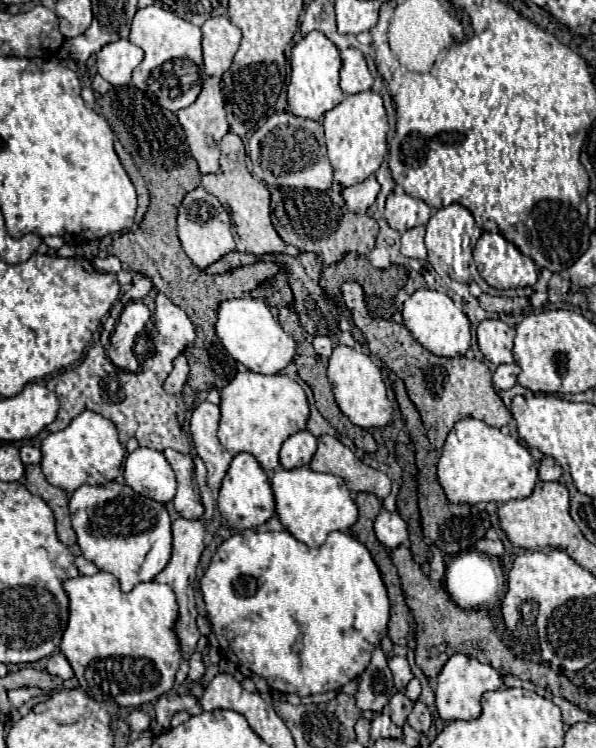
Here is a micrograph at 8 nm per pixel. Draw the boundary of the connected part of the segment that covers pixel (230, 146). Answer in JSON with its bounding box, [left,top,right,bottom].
[201,137,287,255]

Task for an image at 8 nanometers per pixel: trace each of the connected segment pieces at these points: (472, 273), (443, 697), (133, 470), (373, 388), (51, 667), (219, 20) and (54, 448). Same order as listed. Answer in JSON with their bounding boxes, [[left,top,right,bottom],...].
[[425,203,483,283],[435,653,503,721],[123,449,177,505],[327,345,393,429],[47,653,73,679],[201,15,241,77],[41,411,127,493]]

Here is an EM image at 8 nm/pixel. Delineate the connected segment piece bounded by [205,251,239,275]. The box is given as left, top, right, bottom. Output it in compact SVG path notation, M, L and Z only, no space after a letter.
M235 251L235 253L231 253L231 255L227 255L227 257L219 259L219 261L217 261L217 263L213 263L211 267L207 267L205 271L207 271L209 275L217 275L217 273L227 273L227 271L235 269L237 265L239 265L239 253Z

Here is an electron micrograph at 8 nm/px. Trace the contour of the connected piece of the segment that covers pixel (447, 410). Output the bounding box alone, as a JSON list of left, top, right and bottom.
[341,281,513,451]

